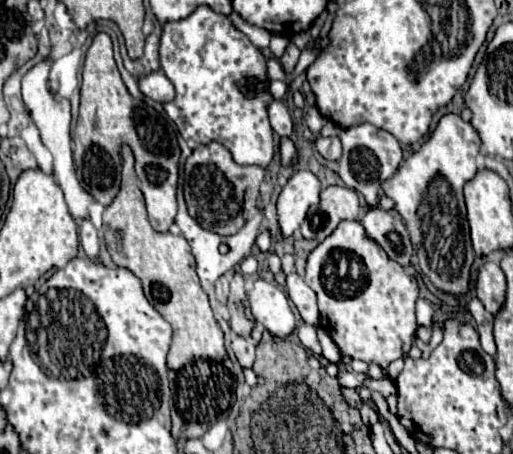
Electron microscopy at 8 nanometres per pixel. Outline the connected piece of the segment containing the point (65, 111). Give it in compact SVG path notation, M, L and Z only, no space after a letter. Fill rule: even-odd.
M43 59L37 65L33 65L25 77L23 77L23 101L41 133L41 143L51 151L53 155L53 177L57 179L57 183L61 185L63 193L65 193L65 201L69 207L69 213L73 217L75 223L83 221L83 217L89 219L89 205L95 203L95 199L81 187L77 173L75 173L75 163L73 163L73 155L71 155L71 133L69 133L69 125L71 125L71 105L69 99L57 99L57 95L51 91L49 87L49 69L53 65L53 59Z

